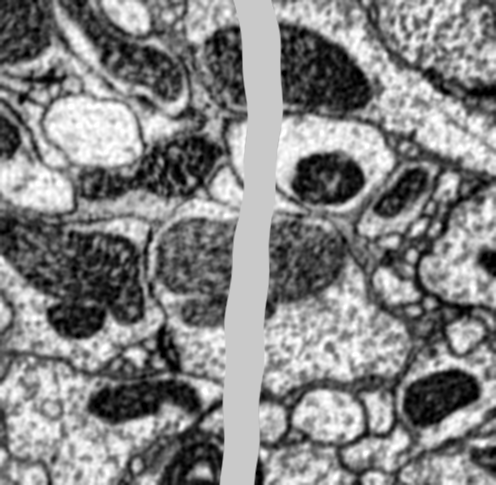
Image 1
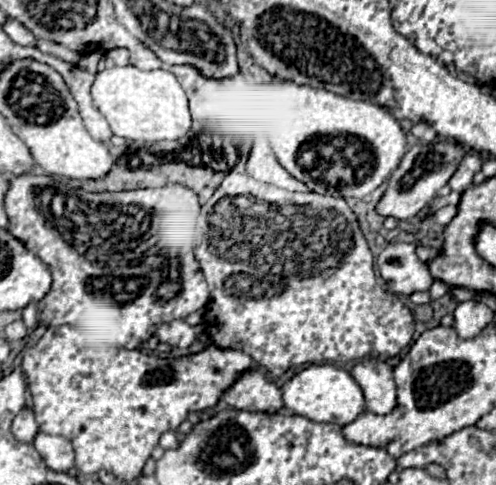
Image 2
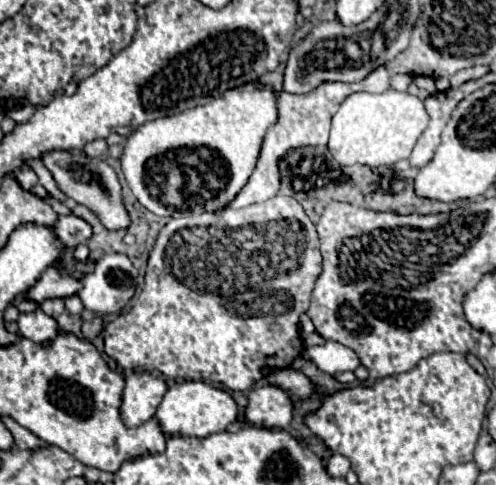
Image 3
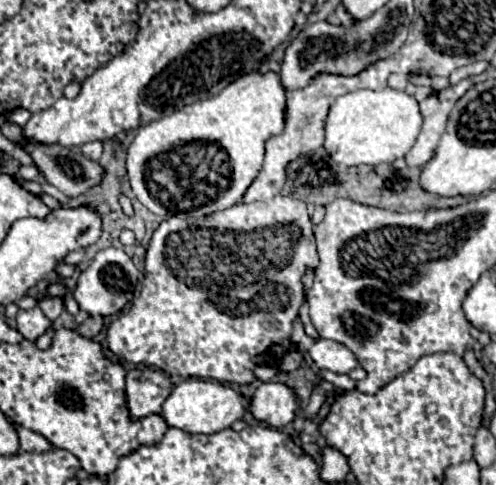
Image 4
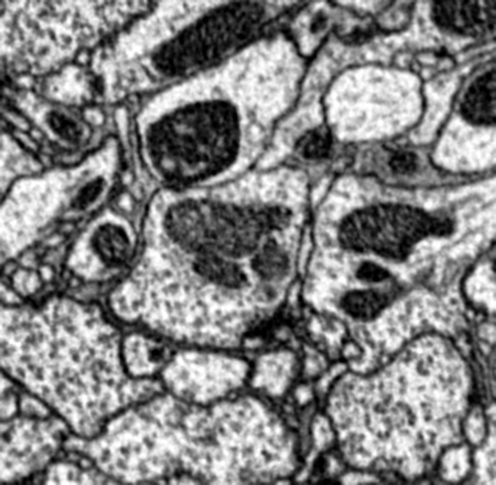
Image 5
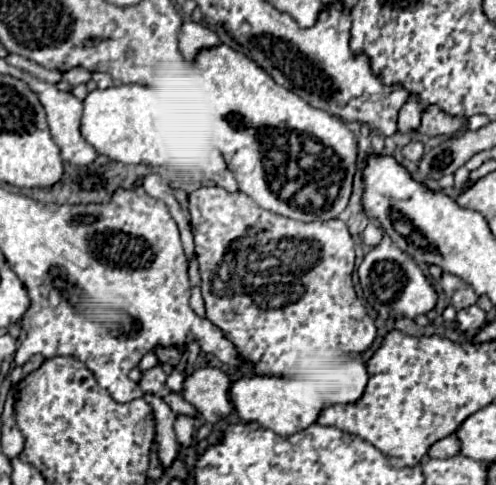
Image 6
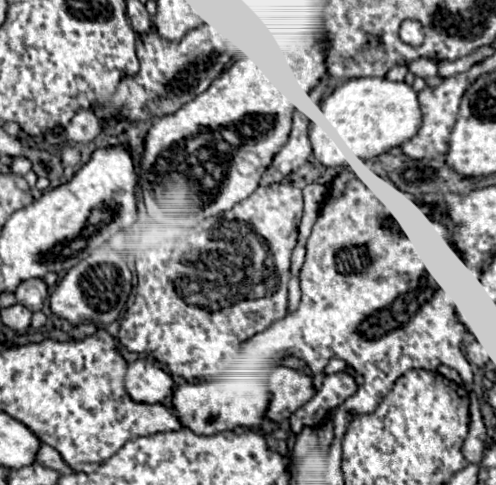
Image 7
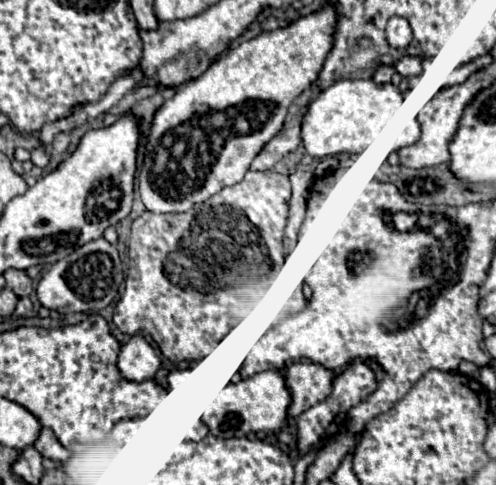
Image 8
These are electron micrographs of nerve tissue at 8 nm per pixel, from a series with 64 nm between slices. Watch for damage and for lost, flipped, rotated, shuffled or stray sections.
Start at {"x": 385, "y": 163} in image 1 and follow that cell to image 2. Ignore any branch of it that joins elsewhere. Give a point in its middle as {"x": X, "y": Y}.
{"x": 341, "y": 148}

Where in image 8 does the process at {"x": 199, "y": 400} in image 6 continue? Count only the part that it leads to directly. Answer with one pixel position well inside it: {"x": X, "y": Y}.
{"x": 310, "y": 383}

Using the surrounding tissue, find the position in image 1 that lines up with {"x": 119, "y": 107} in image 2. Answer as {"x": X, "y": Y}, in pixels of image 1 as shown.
{"x": 75, "y": 134}

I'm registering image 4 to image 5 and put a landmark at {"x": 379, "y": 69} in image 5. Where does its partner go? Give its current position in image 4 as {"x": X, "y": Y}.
{"x": 371, "y": 91}

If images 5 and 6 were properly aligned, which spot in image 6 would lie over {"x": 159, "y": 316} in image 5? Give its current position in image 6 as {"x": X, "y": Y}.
{"x": 332, "y": 348}

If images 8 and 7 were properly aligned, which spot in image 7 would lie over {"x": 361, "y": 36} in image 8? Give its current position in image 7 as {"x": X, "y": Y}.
{"x": 371, "y": 33}

